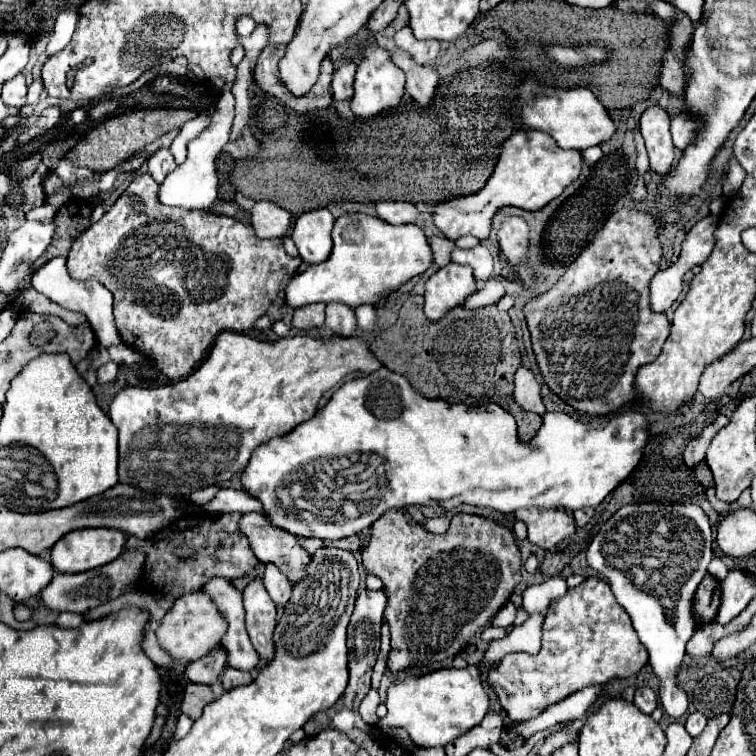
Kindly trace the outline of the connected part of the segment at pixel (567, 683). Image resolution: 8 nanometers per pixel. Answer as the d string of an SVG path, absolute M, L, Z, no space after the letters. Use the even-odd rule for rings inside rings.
M587 578L549 606L543 624L543 646L539 654L507 654L489 670L487 682L499 696L501 706L513 722L537 718L547 706L561 702L587 686L599 686L611 678L627 678L647 664L647 650L639 642L629 614L615 602L609 584Z

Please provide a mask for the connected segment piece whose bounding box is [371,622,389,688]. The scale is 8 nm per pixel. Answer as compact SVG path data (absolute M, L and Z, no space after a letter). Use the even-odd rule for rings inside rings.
M385 622L383 624L383 630L381 630L381 650L379 650L379 658L373 666L373 680L371 680L371 686L377 688L379 686L379 680L381 676L385 674L387 670L387 654L389 654L389 624Z

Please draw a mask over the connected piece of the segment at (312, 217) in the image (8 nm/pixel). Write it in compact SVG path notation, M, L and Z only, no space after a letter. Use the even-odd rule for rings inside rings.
M327 208L303 212L301 216L297 216L291 238L299 248L299 256L307 264L319 264L329 256L333 248L331 230L333 216Z

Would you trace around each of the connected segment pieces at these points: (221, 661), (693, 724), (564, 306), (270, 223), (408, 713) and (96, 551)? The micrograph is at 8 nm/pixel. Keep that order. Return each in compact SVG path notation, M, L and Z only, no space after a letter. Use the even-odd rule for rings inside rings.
M215 648L211 650L211 654L205 654L203 658L189 662L185 668L185 676L195 684L215 684L225 664L227 664L225 650Z
M693 712L693 714L687 716L685 728L687 728L687 732L689 732L691 736L697 736L697 734L705 728L705 724L707 724L707 718L705 718L703 714L699 714L699 712Z
M619 210L609 216L601 232L565 274L547 292L525 304L523 314L545 384L553 394L565 396L565 402L575 410L595 416L617 412L623 404L633 400L633 380L639 366L653 362L661 352L671 324L665 314L655 314L649 308L649 280L659 270L659 262L661 242L653 216L641 210Z
M255 202L251 224L259 238L281 238L291 226L291 212L281 210L273 202Z
M479 666L443 668L431 674L405 680L397 680L387 690L387 716L377 720L377 726L389 734L391 728L405 728L409 738L419 748L447 746L453 738L459 738L473 730L489 710L489 696L483 688Z
M111 528L73 530L59 538L51 548L51 566L55 572L87 572L113 562L125 546L127 534Z

